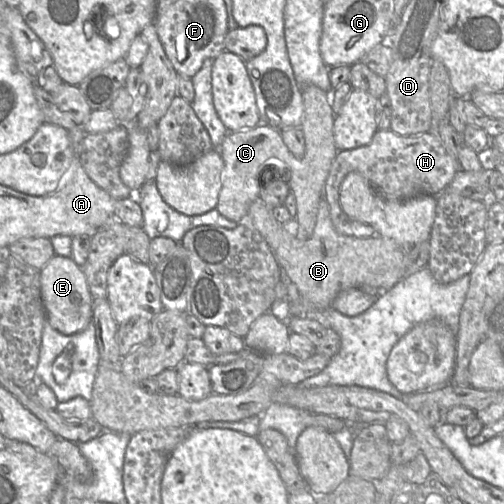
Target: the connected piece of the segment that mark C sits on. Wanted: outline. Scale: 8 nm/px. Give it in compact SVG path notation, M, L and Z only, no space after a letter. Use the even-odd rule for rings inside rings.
M314 85L301 87L303 101L303 115L301 130L305 138L305 155L303 158L296 158L284 144L281 131L278 131L267 124L260 123L254 128L228 132L224 137L219 151L224 161L224 168L228 170L226 181L218 196L217 210L225 218L240 223L246 221L250 205L259 197L261 187L262 170L266 169L267 176L281 177L288 183L290 190L296 199L296 219L299 224L299 232L296 237L310 238L313 234L319 203L323 194L325 197L325 182L328 177L331 165L338 153L334 141L334 117L330 104L330 95ZM276 168L278 171L268 173Z

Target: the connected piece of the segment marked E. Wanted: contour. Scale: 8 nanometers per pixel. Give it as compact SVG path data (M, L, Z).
M55 254L40 271L40 286L46 320L54 330L63 335L74 335L90 324L93 298L81 267L71 258Z

